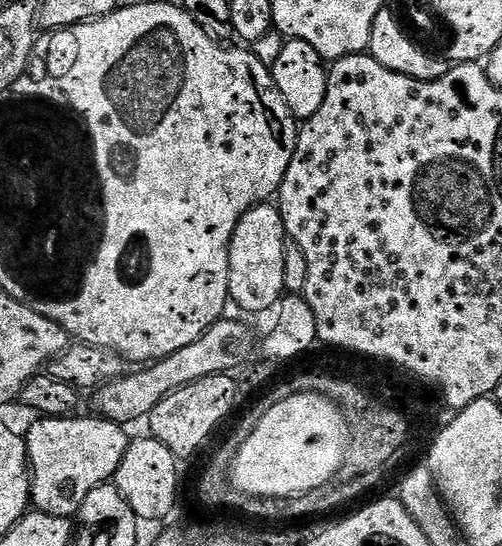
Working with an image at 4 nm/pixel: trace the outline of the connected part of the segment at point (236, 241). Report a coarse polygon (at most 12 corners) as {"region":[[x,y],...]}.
{"region":[[259,202],[230,243],[230,298],[246,312],[282,300],[286,227]]}

